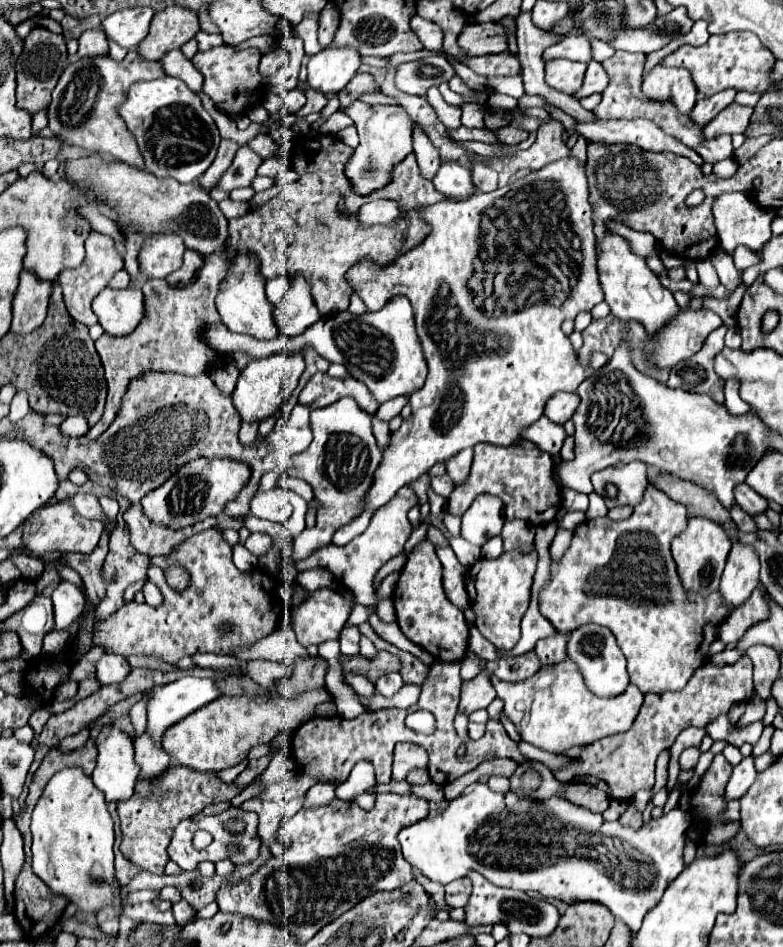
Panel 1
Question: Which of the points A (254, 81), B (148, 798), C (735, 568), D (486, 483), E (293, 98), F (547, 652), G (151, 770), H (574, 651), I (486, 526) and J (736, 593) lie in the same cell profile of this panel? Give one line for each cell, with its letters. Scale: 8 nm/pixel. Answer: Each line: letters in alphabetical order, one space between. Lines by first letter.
A
B
C J
D
E
F
G
H
I

